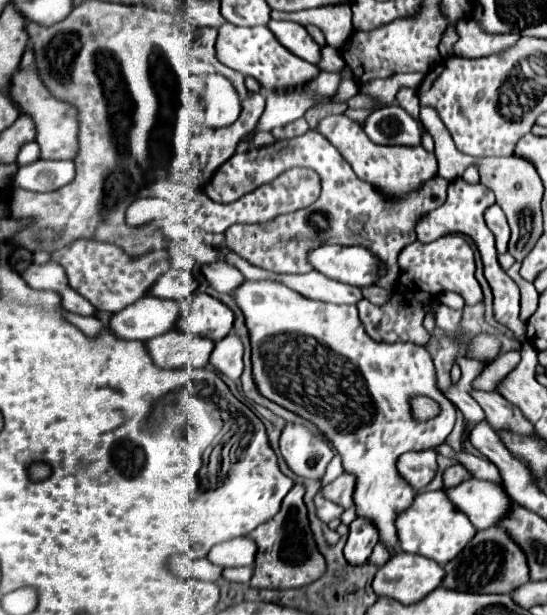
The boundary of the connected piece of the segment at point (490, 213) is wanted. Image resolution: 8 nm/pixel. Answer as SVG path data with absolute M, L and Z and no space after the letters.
M498 204L490 206L486 210L486 220L488 220L488 228L496 236L496 249L498 254L505 253L506 246L508 246L508 238L510 238L510 228L508 228L508 222L506 222L506 216L504 216L502 208Z

